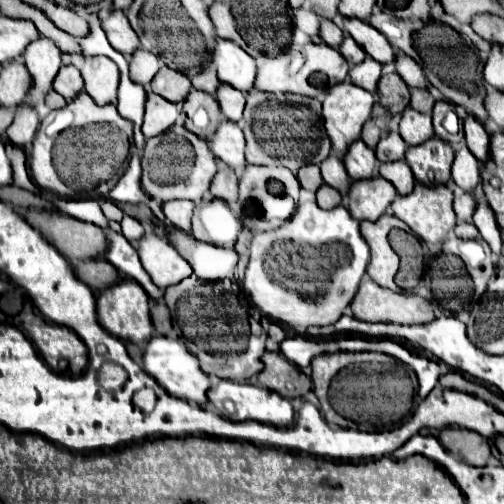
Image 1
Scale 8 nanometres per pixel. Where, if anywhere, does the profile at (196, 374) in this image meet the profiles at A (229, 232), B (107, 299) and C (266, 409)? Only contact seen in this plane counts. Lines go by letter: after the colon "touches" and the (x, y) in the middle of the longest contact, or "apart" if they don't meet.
A: apart
B: touches (150, 338)
C: touches (207, 393)

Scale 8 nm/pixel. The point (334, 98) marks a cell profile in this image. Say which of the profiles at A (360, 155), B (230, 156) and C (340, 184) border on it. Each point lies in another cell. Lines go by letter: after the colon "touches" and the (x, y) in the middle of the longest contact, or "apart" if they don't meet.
A: touches (349, 147)
B: apart
C: touches (336, 155)

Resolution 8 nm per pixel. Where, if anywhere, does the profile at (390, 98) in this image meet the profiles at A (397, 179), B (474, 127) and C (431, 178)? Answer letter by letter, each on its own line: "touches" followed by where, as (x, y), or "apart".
A: apart
B: apart
C: apart

